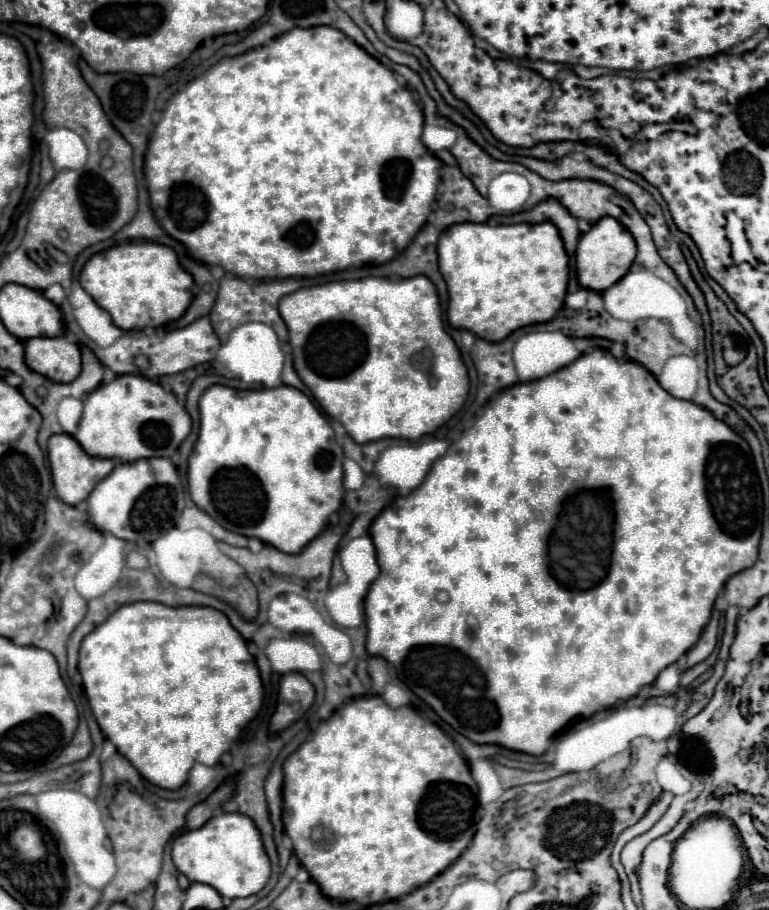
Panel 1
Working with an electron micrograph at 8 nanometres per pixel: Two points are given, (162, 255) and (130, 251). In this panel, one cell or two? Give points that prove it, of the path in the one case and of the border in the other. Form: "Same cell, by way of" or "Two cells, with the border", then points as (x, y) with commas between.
Same cell, by way of (160, 252)

